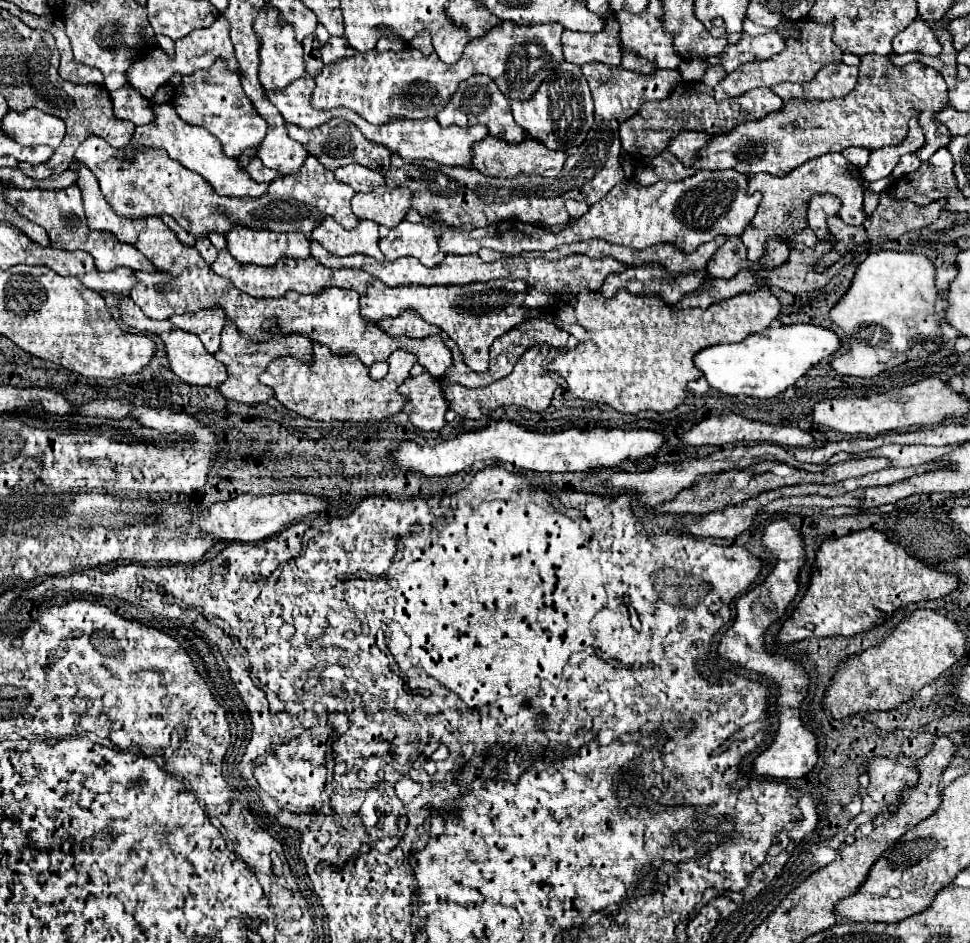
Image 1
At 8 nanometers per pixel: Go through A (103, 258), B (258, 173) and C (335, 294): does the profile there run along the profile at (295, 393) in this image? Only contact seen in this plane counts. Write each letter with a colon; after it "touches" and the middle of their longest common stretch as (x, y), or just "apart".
A: apart
B: apart
C: touches (341, 353)

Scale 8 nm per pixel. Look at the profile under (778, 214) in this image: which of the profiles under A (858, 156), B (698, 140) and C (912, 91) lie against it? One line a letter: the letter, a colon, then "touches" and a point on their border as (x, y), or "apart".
A: touches (850, 161)
B: apart
C: touches (797, 167)

